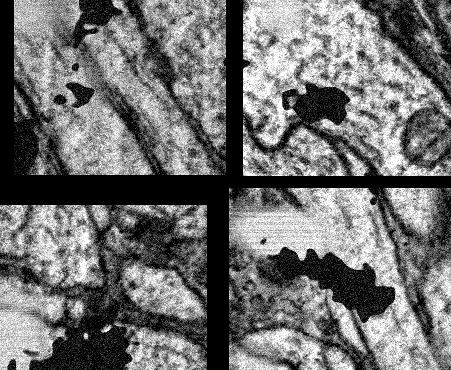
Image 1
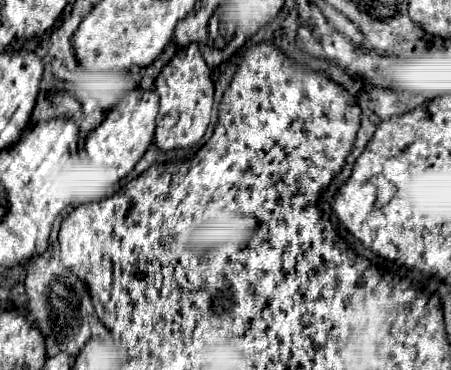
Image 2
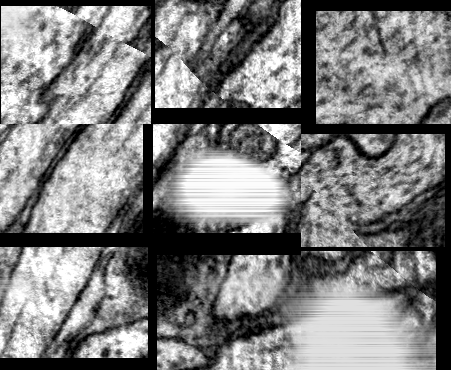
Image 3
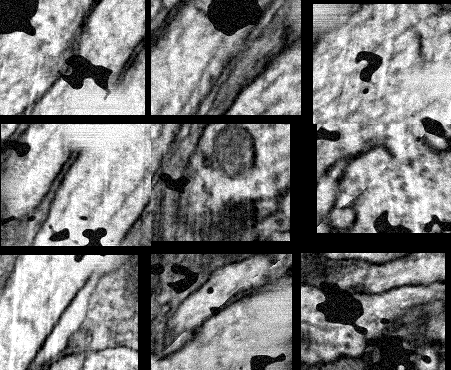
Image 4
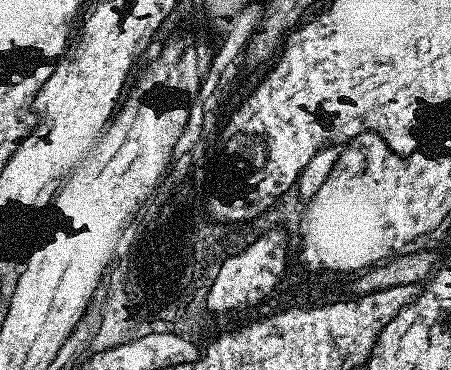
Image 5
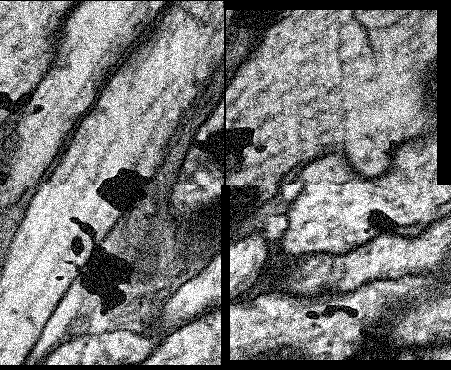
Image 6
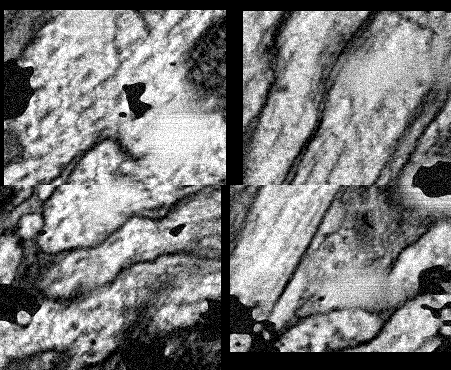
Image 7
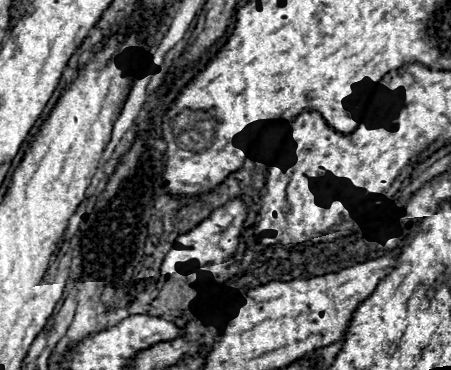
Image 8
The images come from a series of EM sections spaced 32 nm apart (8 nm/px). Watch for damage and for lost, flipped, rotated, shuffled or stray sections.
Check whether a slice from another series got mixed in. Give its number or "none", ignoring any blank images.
2

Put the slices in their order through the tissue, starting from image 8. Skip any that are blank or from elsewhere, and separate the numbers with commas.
8, 5, 3, 1, 4, 6, 7

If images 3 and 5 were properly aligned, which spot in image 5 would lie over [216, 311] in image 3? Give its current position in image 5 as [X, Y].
[204, 307]

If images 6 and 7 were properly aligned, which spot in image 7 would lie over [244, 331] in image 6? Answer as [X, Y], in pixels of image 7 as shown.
[9, 337]

